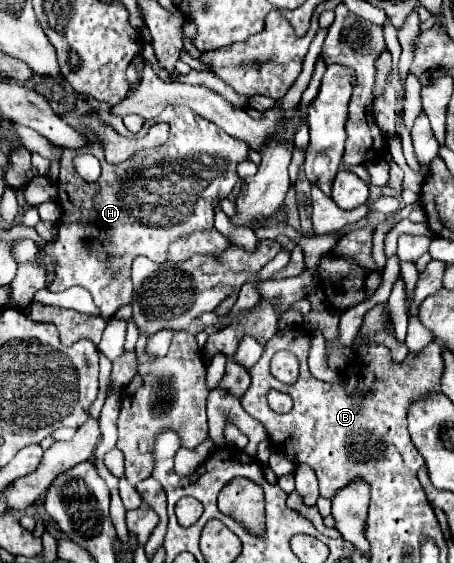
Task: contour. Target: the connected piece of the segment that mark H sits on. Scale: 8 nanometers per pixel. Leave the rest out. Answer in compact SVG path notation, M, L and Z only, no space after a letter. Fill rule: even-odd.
M169 107L167 115L169 115L167 125L171 129L167 143L151 151L141 151L133 159L119 165L109 165L105 161L101 145L95 139L93 139L93 145L89 147L85 145L83 149L77 149L77 151L63 149L59 197L57 197L59 205L63 207L63 217L59 219L57 237L45 243L43 247L47 255L53 255L59 261L59 267L53 281L47 285L47 289L53 293L59 293L73 285L85 287L93 295L93 301L101 309L101 317L105 321L109 321L121 305L127 305L131 301L133 259L139 255L145 255L155 263L165 263L167 247L173 239L195 229L209 229L213 225L213 207L219 203L221 197L227 197L227 193L231 193L239 181L237 163L243 163L249 159L249 151L251 151L249 145L227 135L223 129L217 129L217 125L193 113L191 109ZM77 153L91 153L101 161L101 175L95 183L87 183L75 173L73 159L77 157ZM83 237L89 237L89 245L93 253L87 251Z

